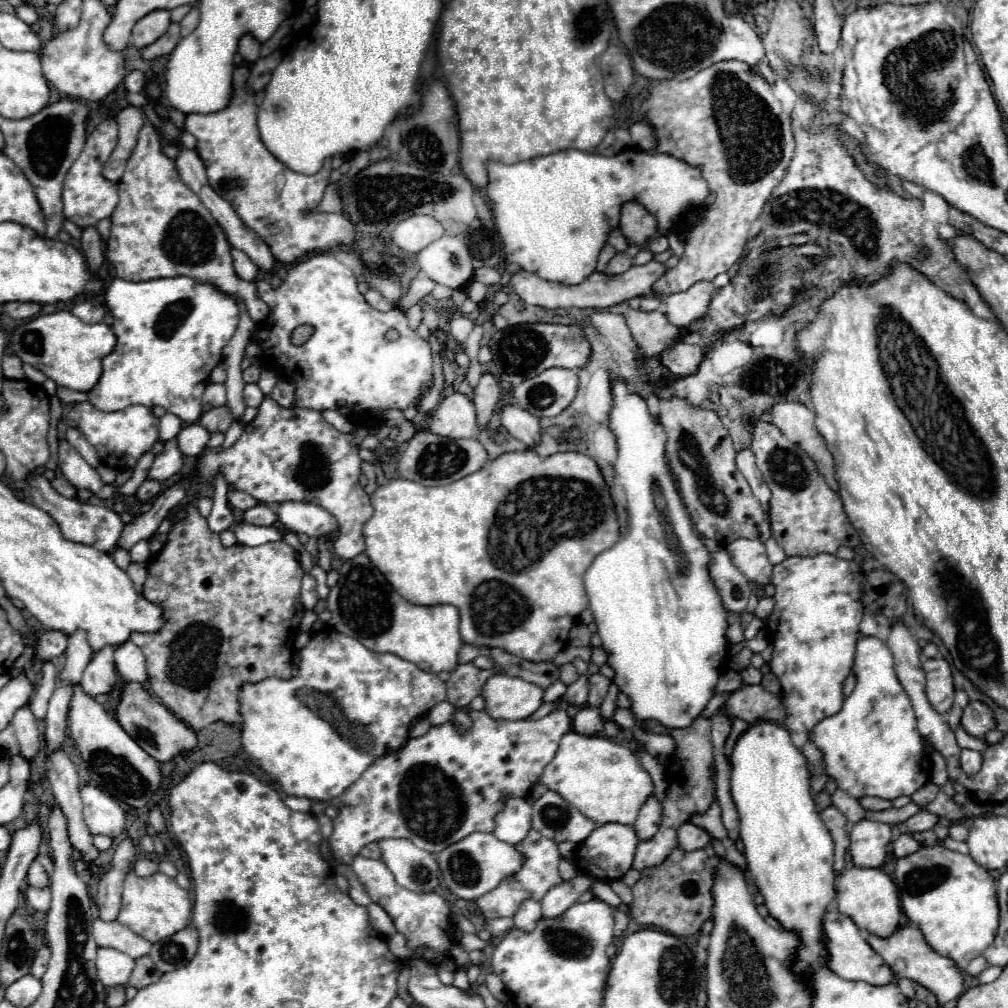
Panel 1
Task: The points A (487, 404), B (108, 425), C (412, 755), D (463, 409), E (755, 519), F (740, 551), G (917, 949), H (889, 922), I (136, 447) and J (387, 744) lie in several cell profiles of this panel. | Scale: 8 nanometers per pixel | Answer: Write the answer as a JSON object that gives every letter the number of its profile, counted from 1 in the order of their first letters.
{"A":1,"B":2,"C":3,"D":4,"E":5,"F":6,"G":7,"H":8,"I":2,"J":9}

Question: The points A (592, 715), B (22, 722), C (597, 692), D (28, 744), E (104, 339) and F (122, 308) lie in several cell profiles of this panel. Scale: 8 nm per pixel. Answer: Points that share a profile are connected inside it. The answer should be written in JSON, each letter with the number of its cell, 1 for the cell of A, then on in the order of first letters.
{"A":1,"B":2,"C":3,"D":2,"E":4,"F":5}

